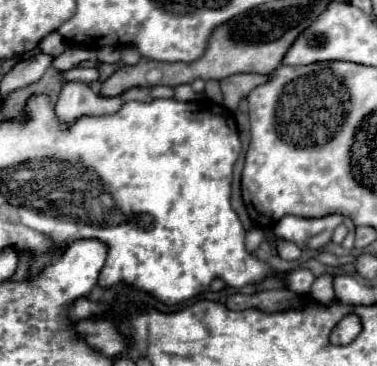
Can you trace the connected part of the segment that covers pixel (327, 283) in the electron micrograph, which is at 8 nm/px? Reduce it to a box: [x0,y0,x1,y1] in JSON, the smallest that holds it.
[309,273,335,303]

